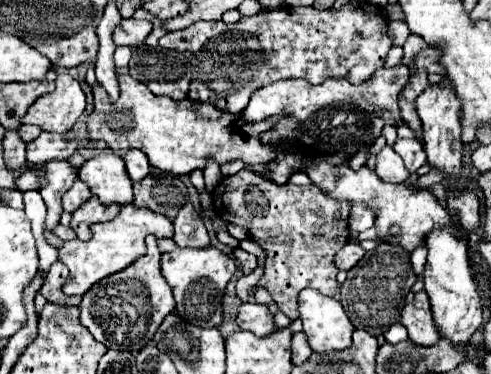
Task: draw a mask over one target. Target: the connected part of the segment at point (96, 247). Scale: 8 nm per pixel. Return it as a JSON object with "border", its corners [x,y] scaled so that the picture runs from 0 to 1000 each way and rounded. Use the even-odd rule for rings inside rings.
{"border":[[[271,545],[246,551],[246,567],[238,583],[206,599],[185,604],[189,636],[181,647],[169,647],[161,636],[132,647],[120,668],[120,695],[141,717],[141,743],[128,765],[128,781],[136,791],[145,786],[173,786],[189,759],[210,749],[222,733],[234,733],[263,711],[271,695],[279,695],[295,674],[295,631],[312,626],[320,636],[348,636],[352,631],[352,594],[320,567],[275,556]]]}

